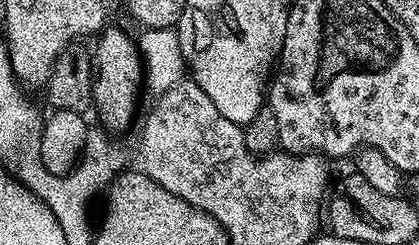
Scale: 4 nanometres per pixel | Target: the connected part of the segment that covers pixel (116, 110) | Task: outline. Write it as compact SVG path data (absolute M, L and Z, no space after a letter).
M114 25L98 32L95 41L95 52L89 65L90 102L101 122L111 127L123 127L134 117L135 106L139 103L139 87L141 91L145 83L141 51L136 40L134 43L121 28Z

